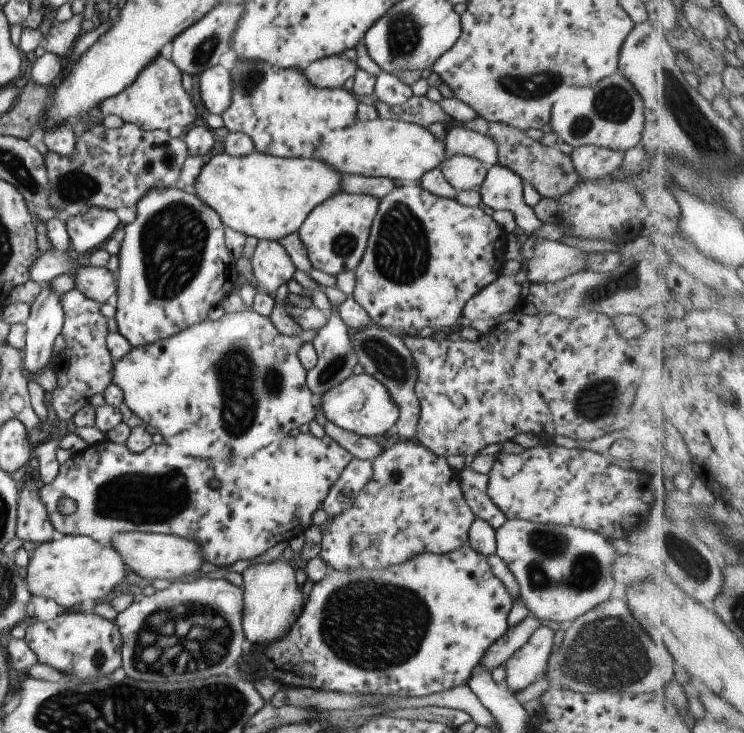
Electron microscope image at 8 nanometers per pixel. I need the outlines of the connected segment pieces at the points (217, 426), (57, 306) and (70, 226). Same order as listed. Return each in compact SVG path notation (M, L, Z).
M250 308L231 314L226 313L218 321L206 318L202 322L192 325L170 338L152 339L151 344L142 347L132 346L128 354L125 354L119 361L113 361L111 383L120 387L126 406L136 416L139 416L147 426L158 428L165 440L164 442L172 449L180 452L180 454L201 459L212 458L216 454L230 457L236 454L236 456L242 456L242 458L255 456L259 450L289 435L294 428L298 430L302 424L308 424L314 420L317 399L307 387L307 370L302 366L298 353L302 344L306 341L312 341L318 332L319 328L316 328L316 330L303 330L299 337L289 337L279 332L272 324L270 317L260 316Z
M49 282L40 291L31 304L28 320L25 322L27 333L23 348L23 366L30 382L32 376L38 376L48 364L51 364L52 346L61 333L63 306L61 296L49 288Z
M90 207L65 221L71 250L90 254L110 239L120 221L115 211Z

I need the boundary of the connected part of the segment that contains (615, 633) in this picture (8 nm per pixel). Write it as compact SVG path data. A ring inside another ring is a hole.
M610 598L571 622L559 649L553 650L548 657L547 669L542 678L546 677L550 680L549 688L556 687L562 691L643 695L658 692L659 689L666 692L672 682L683 679L684 674L668 645L659 645L650 638L632 616L626 602Z

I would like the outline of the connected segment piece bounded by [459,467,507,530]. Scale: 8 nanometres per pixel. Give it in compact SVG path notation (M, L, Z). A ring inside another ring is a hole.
M463 468L460 473L460 484L470 510L475 518L481 518L496 530L507 521L506 515L490 500L487 493L489 476L469 468Z

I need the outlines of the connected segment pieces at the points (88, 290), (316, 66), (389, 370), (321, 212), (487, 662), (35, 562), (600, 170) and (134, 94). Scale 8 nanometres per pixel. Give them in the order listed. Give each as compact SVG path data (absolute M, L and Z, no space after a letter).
M79 265L73 272L73 285L74 289L79 290L87 299L101 305L116 299L115 275L106 267Z
M343 54L318 59L303 71L308 80L320 88L343 87L348 78L352 78L358 69L355 62Z
M368 323L356 330L350 330L350 340L353 344L358 363L365 372L381 382L395 400L399 409L399 417L394 426L396 432L402 439L414 439L417 418L419 415L419 402L414 394L414 383L417 377L415 362L407 350L402 339L396 332L382 328L374 323Z
M340 191L318 204L298 230L313 268L335 277L346 270L356 270L366 250L378 205L377 198L346 191Z
M528 613L524 620L507 627L507 631L494 644L491 644L478 665L485 666L492 671L500 664L504 664L523 644L528 642L541 623L537 616Z
M62 535L58 540L52 538L34 549L34 554L26 567L25 585L31 596L52 598L66 610L73 610L77 609L84 600L95 600L100 603L100 600L104 600L112 590L122 590L125 575L124 566L122 557L111 545L103 545L87 536Z
M594 145L574 147L570 154L582 179L602 179L618 169L629 156L626 152Z
M162 53L146 65L131 82L128 88L113 97L102 100L97 104L103 116L116 114L124 123L134 123L144 130L162 129L168 131L171 126L186 128L194 122L198 110L194 107L190 95L182 84L181 70Z

